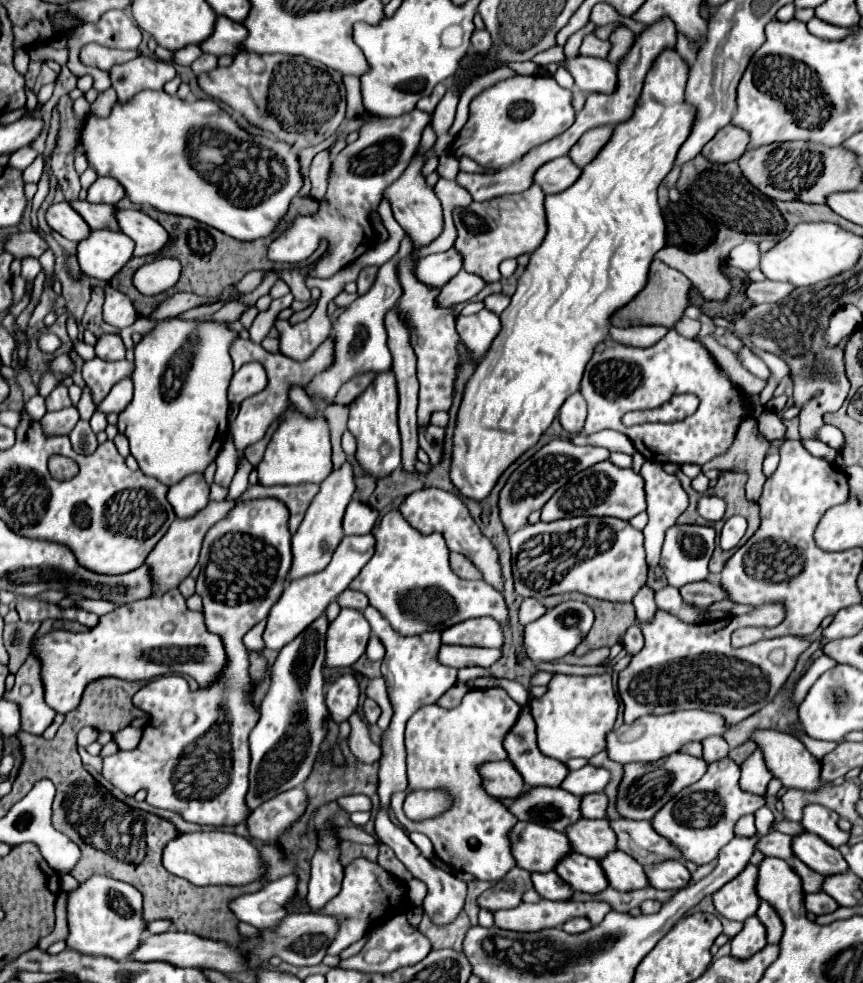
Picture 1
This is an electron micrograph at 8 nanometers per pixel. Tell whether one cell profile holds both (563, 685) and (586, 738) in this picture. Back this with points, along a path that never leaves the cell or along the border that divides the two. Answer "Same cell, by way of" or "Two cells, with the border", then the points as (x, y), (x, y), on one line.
Same cell, by way of (570, 712)

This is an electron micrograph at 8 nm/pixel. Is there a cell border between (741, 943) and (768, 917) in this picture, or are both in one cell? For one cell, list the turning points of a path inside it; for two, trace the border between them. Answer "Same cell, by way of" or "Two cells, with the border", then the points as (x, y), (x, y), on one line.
Two cells, with the border (756, 915), (758, 917), (758, 920), (760, 920), (760, 922), (764, 925), (764, 928), (766, 929), (767, 944)

